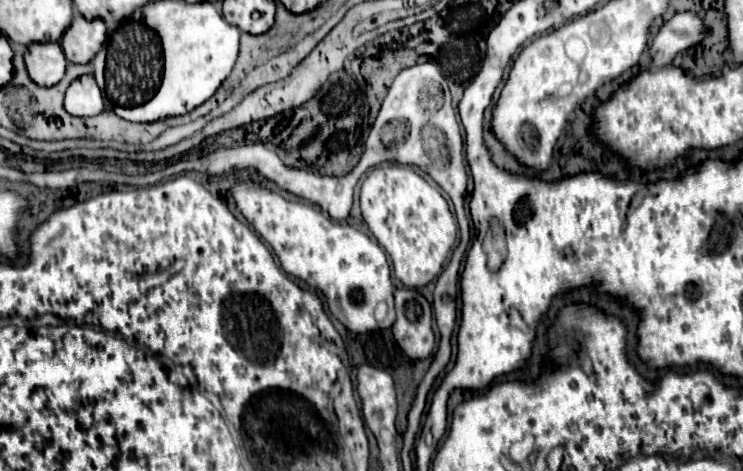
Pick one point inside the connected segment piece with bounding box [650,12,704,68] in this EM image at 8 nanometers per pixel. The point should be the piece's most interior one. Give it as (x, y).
(685, 29)

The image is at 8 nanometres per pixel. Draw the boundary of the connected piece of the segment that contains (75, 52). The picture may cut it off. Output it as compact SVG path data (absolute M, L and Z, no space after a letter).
M76 16L70 28L62 36L62 50L68 62L88 64L94 54L102 48L106 40L106 24L102 20L86 20L84 16Z

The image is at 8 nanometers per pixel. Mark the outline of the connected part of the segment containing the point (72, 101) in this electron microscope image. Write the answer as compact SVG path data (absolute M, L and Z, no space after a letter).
M92 74L80 76L68 86L64 108L72 116L98 116L104 110L104 98Z

